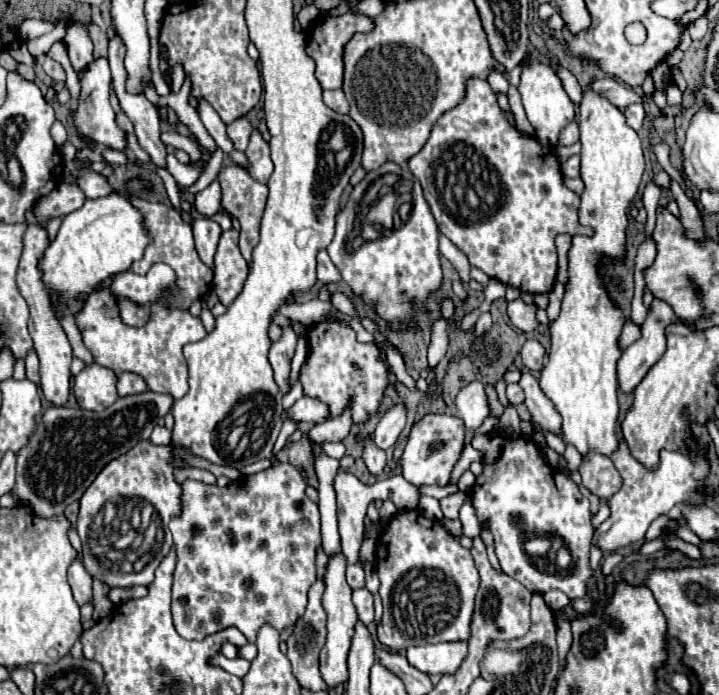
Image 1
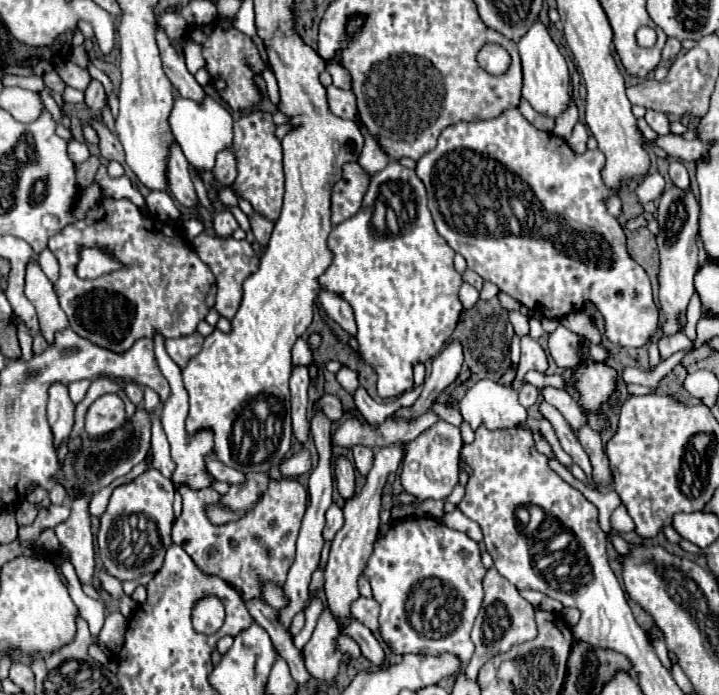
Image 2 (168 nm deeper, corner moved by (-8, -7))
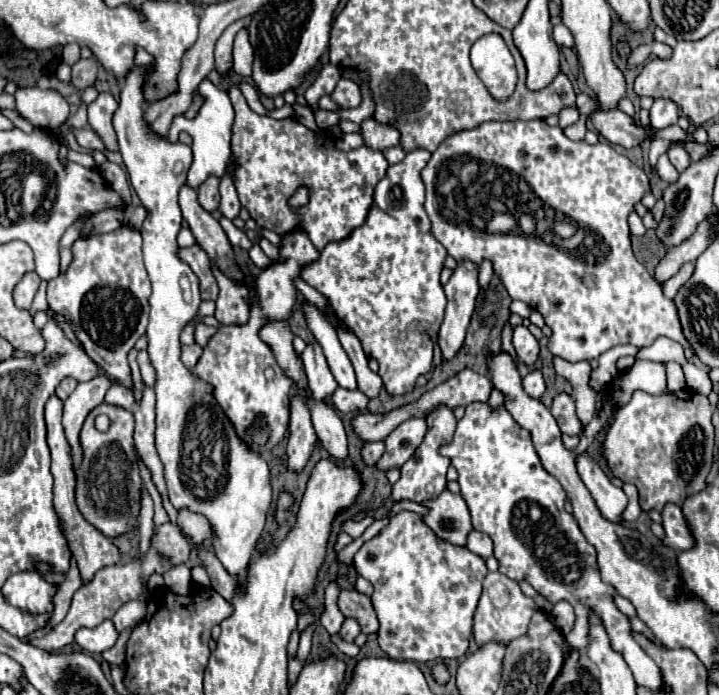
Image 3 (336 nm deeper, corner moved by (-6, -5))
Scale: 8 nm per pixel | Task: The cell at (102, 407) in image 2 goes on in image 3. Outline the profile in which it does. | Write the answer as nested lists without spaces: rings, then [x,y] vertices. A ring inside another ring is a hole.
[[[101,404],[89,412],[79,436],[83,448],[83,460],[75,468],[77,508],[83,514],[83,518],[107,538],[117,538],[127,532],[135,534],[137,530],[143,480],[133,450],[133,428],[135,428],[135,418],[129,410],[111,404]],[[99,414],[107,414],[111,420],[107,432],[99,432],[95,428],[95,418]]]

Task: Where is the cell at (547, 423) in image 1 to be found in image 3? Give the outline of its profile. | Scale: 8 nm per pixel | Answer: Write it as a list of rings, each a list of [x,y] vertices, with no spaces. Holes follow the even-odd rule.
[[[581,454],[577,458],[577,470],[585,486],[589,488],[601,516],[609,522],[621,524],[623,522],[623,510],[627,508],[627,496],[621,488],[613,486],[607,474],[599,468],[595,460],[589,458],[589,454]]]

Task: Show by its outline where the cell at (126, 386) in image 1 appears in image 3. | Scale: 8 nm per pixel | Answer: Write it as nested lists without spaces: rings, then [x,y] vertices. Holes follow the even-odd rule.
[[[113,384],[113,386],[109,388],[109,392],[105,394],[105,402],[111,404],[111,406],[121,406],[121,408],[125,408],[125,410],[131,410],[133,404],[135,404],[135,396],[133,396],[133,392],[129,392],[127,388],[121,388],[121,386]]]

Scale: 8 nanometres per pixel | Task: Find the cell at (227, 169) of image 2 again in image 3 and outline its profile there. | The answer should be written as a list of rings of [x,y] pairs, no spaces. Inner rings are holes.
[[[211,176],[205,184],[201,184],[197,188],[197,200],[203,206],[203,210],[207,210],[207,212],[217,210],[219,208],[219,200],[221,200],[219,198],[219,178]]]

